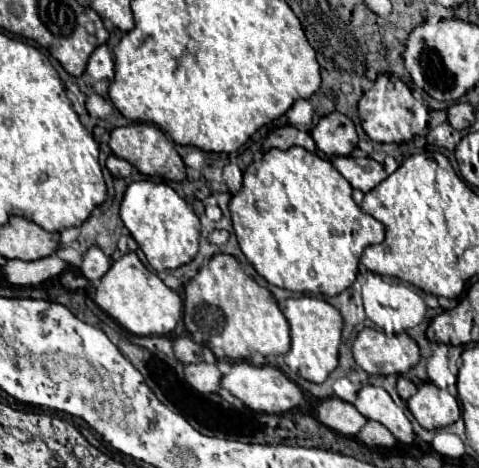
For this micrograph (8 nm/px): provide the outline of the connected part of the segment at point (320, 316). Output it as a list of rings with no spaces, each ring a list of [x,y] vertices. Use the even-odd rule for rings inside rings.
[[[291,297],[279,303],[281,313],[291,325],[291,349],[285,355],[285,363],[291,371],[311,383],[323,383],[329,373],[337,367],[337,353],[343,331],[341,313],[319,297]]]

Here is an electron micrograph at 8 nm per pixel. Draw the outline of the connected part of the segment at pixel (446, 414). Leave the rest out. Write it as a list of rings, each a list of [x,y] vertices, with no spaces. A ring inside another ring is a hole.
[[[423,383],[407,401],[407,407],[417,423],[425,429],[441,429],[461,417],[457,399],[431,383]]]

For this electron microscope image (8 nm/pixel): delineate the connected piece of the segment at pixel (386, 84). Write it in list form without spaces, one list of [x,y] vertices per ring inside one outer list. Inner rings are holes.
[[[379,75],[369,91],[359,101],[359,117],[365,133],[377,143],[401,143],[415,135],[422,135],[428,129],[429,113],[425,101],[415,99],[411,89],[393,75]]]

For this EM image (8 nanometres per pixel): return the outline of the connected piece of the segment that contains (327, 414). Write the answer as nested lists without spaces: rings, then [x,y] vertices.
[[[329,397],[319,403],[317,419],[329,429],[347,437],[355,437],[367,423],[367,419],[351,403],[341,401],[337,397]]]

